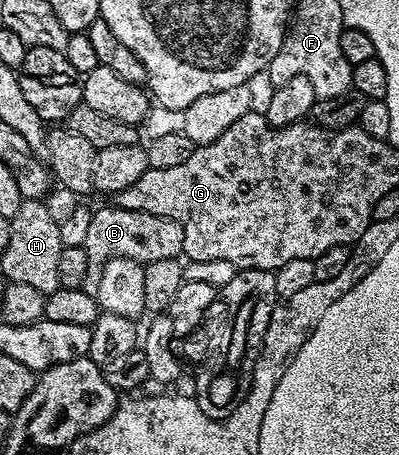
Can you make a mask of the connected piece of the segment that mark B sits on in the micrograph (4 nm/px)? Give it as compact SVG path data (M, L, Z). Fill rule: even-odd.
M113 204L95 209L90 216L88 236L84 240L83 248L88 252L88 264L104 265L110 258L131 258L140 263L155 262L178 258L184 251L184 228L176 220L156 216L152 212L136 212L128 208L120 208Z

